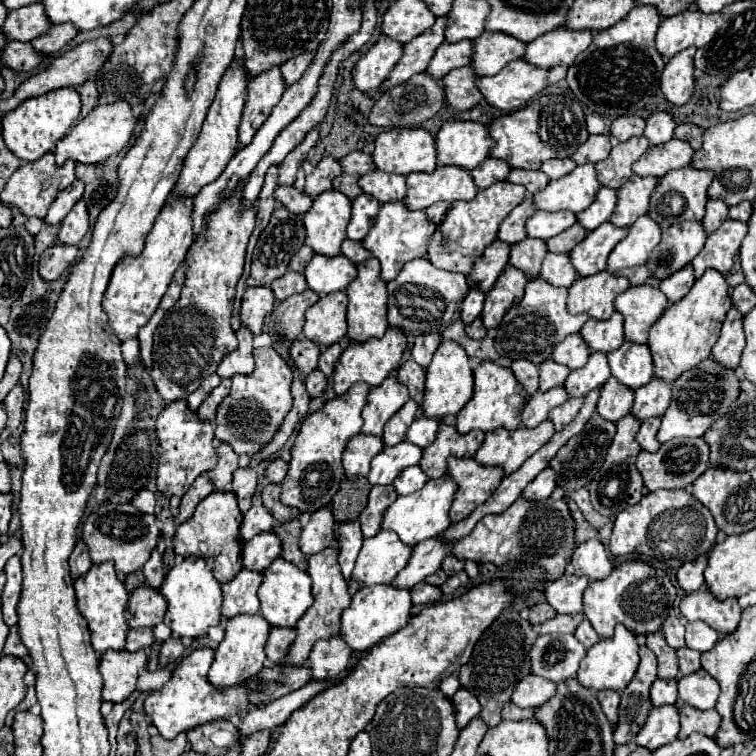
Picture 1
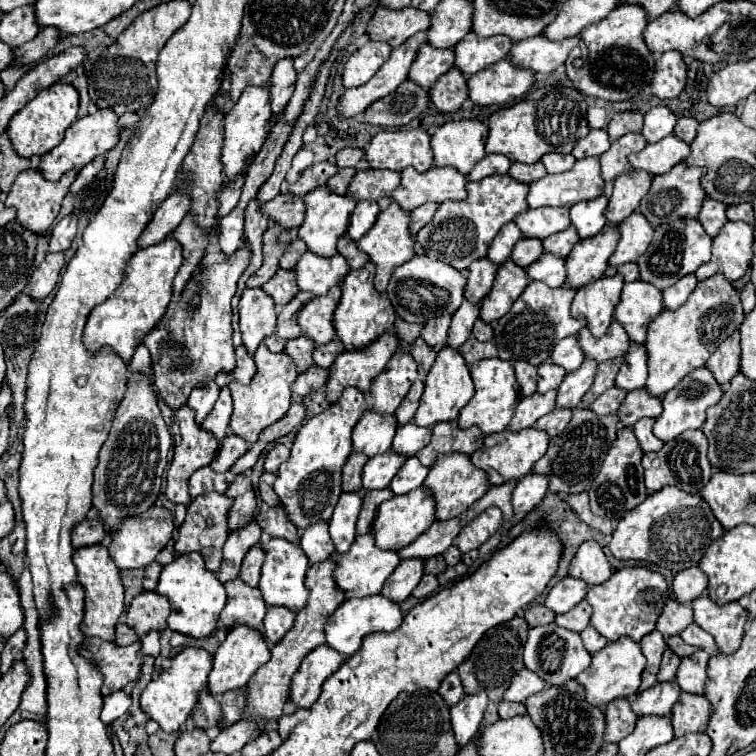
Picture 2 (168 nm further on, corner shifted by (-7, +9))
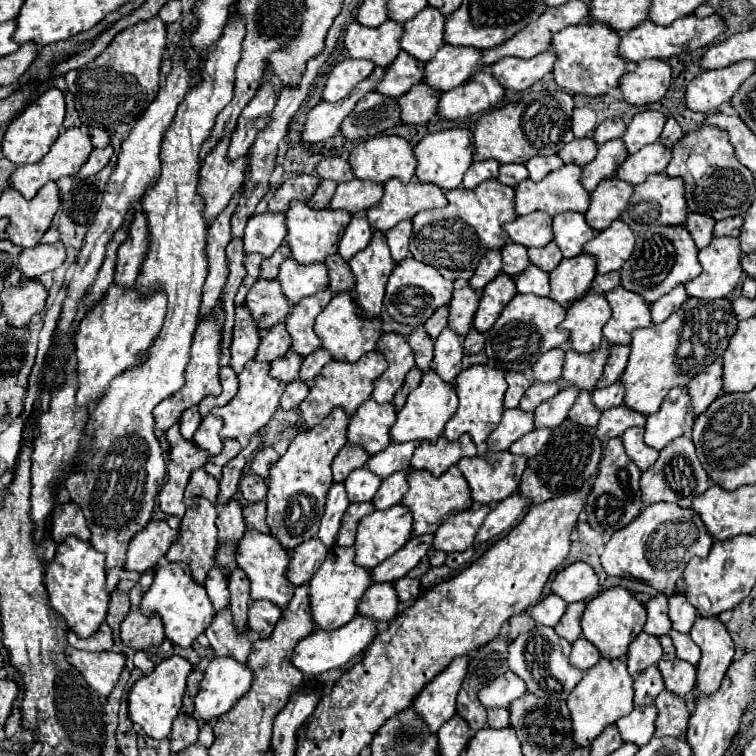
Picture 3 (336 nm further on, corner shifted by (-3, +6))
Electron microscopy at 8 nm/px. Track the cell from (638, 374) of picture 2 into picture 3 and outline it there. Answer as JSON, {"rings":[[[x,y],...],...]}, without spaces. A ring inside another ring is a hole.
{"rings":[[[615,381],[613,385],[609,387],[603,387],[603,389],[597,389],[591,393],[591,399],[595,401],[595,405],[605,411],[607,407],[615,407],[615,405],[621,405],[623,403],[623,383],[621,381]]]}

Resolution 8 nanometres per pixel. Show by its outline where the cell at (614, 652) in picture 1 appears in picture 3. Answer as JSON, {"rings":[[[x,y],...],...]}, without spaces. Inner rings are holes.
{"rings":[[[601,657],[595,667],[585,671],[581,683],[577,683],[577,687],[569,693],[567,707],[573,719],[573,739],[579,747],[587,747],[607,725],[615,723],[633,709],[633,677],[627,671],[627,661]]]}

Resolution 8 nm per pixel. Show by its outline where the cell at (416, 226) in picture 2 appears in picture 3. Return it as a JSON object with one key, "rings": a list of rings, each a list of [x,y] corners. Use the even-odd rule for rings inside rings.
{"rings":[[[405,219],[405,221],[397,223],[391,231],[387,231],[387,243],[389,243],[391,255],[397,263],[401,259],[409,257],[409,239],[411,239],[411,229],[413,229],[411,223],[413,223],[411,219]]]}

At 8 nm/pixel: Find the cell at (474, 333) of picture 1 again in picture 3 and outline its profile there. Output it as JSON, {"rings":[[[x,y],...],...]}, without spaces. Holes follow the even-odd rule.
{"rings":[[[471,327],[471,331],[465,337],[465,353],[479,353],[485,345],[485,337],[483,333],[475,331],[475,327]]]}

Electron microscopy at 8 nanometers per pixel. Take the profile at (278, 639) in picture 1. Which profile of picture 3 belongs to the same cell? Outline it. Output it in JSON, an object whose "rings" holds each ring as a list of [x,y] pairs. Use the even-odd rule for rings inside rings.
{"rings":[[[253,601],[249,611],[249,629],[259,639],[267,639],[279,623],[283,611],[271,601]]]}

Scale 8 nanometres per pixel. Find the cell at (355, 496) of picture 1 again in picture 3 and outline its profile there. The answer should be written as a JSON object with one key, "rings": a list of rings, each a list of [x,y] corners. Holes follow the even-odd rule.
{"rings":[[[347,443],[347,445],[339,451],[339,455],[335,457],[335,461],[333,461],[333,479],[335,479],[337,483],[343,483],[343,481],[347,479],[347,475],[349,475],[353,469],[363,467],[363,465],[367,463],[367,459],[369,459],[369,455],[367,455],[361,447],[355,447],[355,445]]]}

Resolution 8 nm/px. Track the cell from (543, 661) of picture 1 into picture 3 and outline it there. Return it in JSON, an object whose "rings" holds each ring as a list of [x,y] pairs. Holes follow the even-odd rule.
{"rings":[[[539,625],[523,635],[519,635],[509,647],[509,669],[527,683],[527,691],[543,699],[567,699],[571,689],[581,681],[583,671],[569,663],[571,643],[557,635],[553,627]]]}

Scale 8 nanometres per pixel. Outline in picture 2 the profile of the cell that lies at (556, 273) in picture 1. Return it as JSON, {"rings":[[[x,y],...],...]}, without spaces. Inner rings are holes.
{"rings":[[[545,252],[535,264],[527,268],[527,274],[535,282],[545,282],[551,288],[559,288],[565,284],[565,260]]]}

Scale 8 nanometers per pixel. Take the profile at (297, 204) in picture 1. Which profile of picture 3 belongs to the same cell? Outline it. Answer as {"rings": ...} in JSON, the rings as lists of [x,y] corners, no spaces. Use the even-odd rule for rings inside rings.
{"rings":[[[261,213],[253,215],[245,227],[243,243],[247,253],[261,253],[263,257],[269,257],[287,235],[285,225],[285,213]]]}

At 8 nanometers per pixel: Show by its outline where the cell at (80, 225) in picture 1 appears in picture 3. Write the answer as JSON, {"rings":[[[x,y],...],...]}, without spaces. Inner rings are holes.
{"rings":[[[39,243],[31,249],[23,249],[19,257],[19,269],[25,279],[37,279],[47,271],[57,269],[65,261],[65,245],[57,243]]]}

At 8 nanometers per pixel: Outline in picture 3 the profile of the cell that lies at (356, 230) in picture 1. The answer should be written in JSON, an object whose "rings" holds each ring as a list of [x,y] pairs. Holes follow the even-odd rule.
{"rings":[[[353,215],[349,227],[345,229],[343,237],[341,237],[341,243],[339,243],[339,253],[343,255],[343,259],[351,259],[357,251],[365,249],[371,241],[371,225],[367,223],[367,217],[365,215]]]}

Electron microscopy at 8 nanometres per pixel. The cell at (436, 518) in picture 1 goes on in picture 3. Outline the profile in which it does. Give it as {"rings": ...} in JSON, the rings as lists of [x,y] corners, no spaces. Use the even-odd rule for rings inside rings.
{"rings":[[[393,505],[385,511],[373,511],[363,517],[357,527],[357,557],[363,567],[375,567],[397,553],[409,539],[413,529],[413,515],[405,505]]]}

